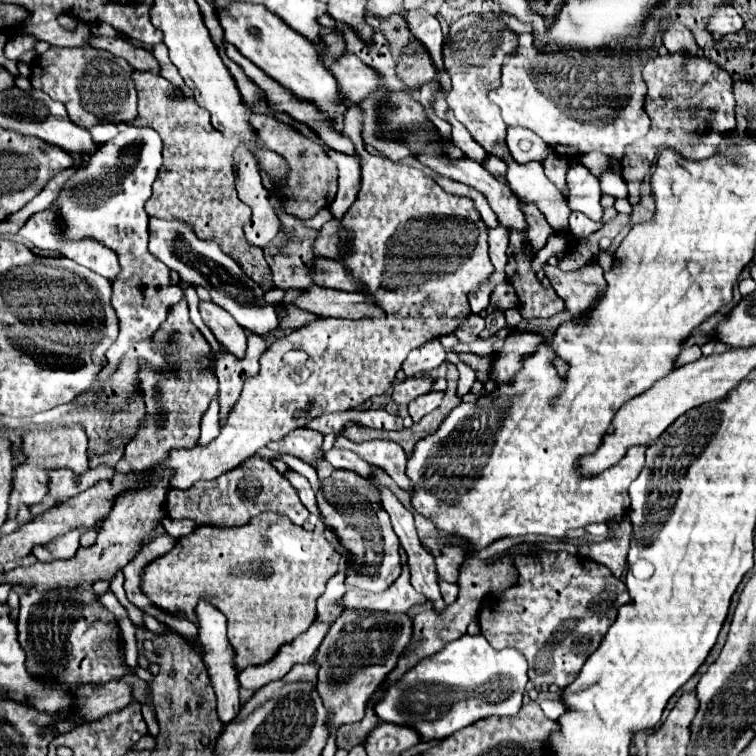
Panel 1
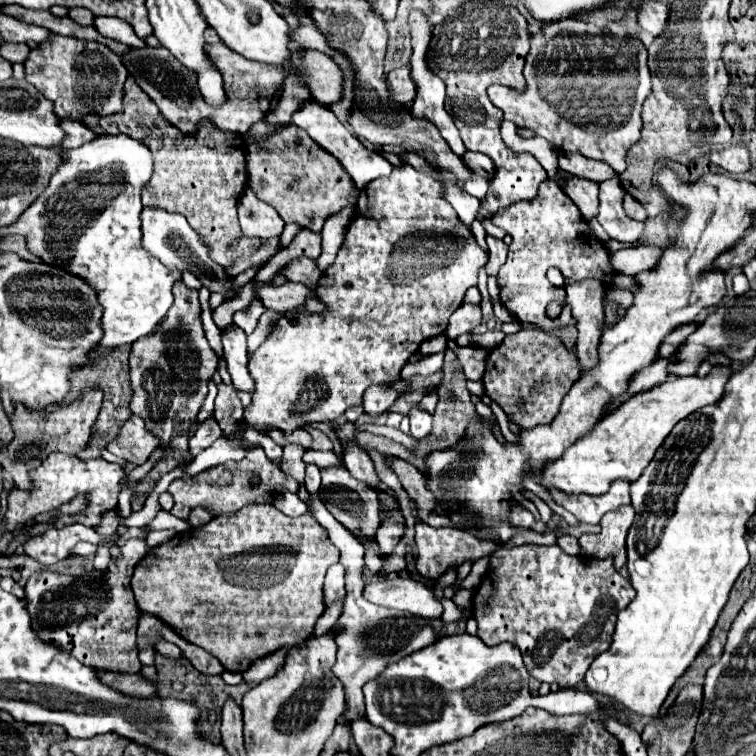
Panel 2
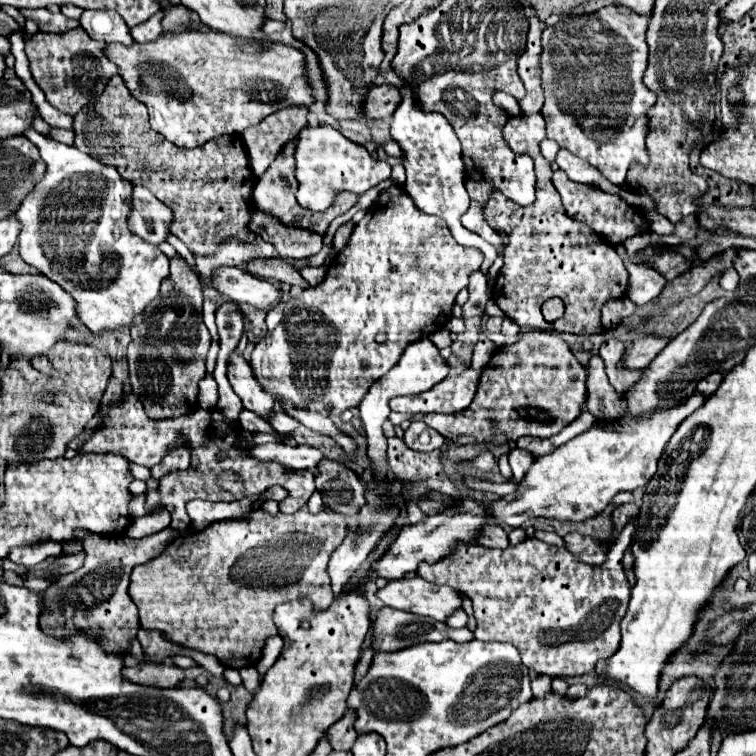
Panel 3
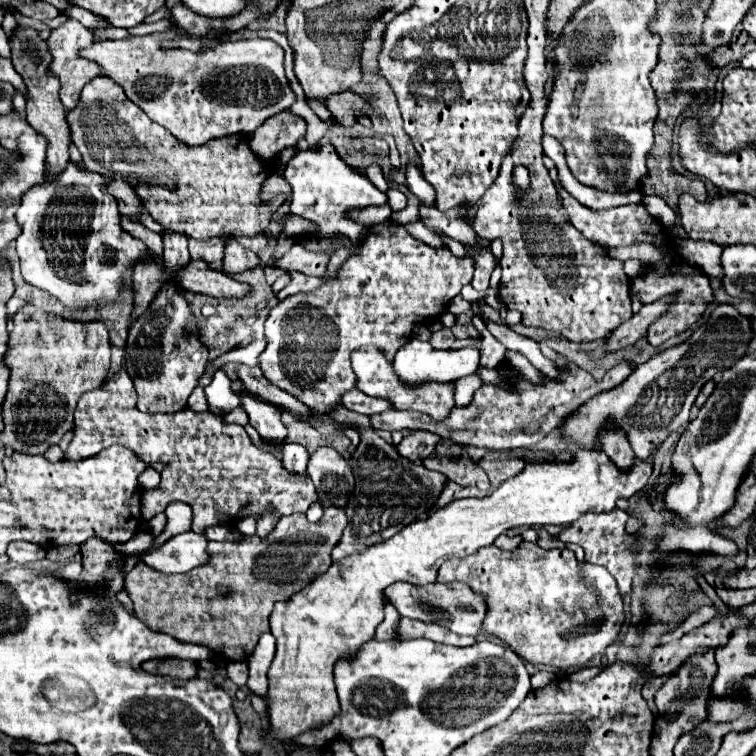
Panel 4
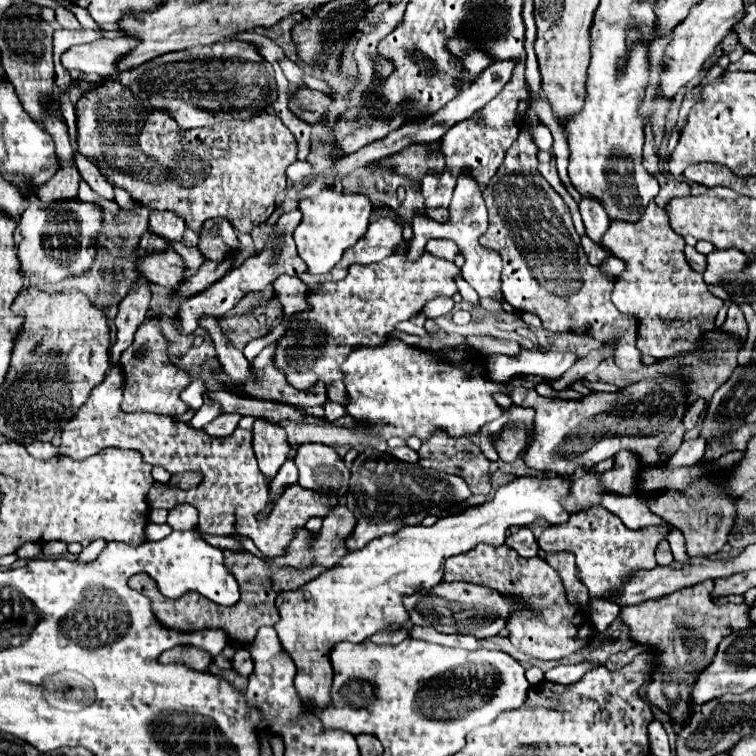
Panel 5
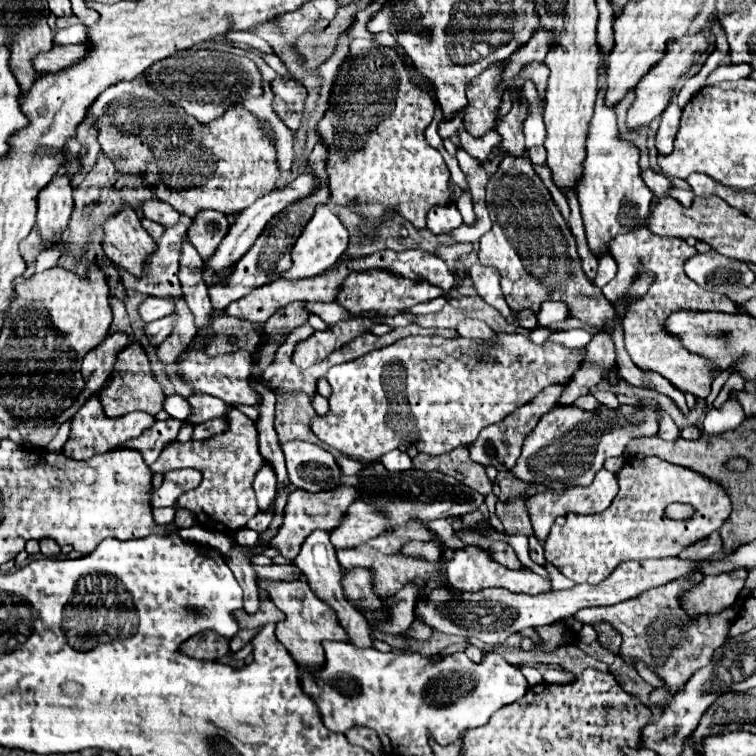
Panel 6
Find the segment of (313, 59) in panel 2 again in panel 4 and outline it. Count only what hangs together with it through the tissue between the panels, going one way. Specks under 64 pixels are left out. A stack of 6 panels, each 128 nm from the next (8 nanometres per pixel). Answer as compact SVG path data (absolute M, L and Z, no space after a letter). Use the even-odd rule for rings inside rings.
M180 32L100 40L80 50L80 56L98 62L102 74L118 82L152 122L164 126L186 146L200 146L220 136L250 134L266 118L296 102L284 72L284 50L274 40L216 40L214 46L192 52L164 48L164 40L172 40L172 36L180 36Z

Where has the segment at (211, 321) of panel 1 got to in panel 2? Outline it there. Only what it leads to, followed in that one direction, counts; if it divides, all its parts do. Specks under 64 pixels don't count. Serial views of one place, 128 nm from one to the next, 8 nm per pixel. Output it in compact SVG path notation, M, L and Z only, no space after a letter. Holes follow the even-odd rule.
M230 324L222 330L222 344L224 344L224 358L228 364L228 372L232 382L238 390L252 392L254 380L248 374L248 348L246 348L246 334L236 326Z

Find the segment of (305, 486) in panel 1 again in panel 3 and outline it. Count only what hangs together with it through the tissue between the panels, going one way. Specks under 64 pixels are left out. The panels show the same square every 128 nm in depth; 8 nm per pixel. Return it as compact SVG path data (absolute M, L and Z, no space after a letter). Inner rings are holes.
M380 608L378 612L374 612L370 616L372 622L372 650L374 652L396 652L396 650L404 650L408 646L414 644L424 644L424 642L438 642L438 640L454 640L454 642L470 642L474 638L474 632L470 628L450 628L442 622L436 620L428 620L426 616L416 616L410 612L400 612L394 608Z

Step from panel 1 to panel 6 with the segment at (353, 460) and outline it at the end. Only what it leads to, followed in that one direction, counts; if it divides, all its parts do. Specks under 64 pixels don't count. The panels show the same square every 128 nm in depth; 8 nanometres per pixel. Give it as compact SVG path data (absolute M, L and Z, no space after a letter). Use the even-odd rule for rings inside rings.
M274 498L274 502L272 502L270 510L268 510L268 512L258 512L258 514L246 524L246 528L252 528L252 530L256 530L256 532L264 532L264 530L270 526L272 518L274 518L274 506L276 506L276 498Z

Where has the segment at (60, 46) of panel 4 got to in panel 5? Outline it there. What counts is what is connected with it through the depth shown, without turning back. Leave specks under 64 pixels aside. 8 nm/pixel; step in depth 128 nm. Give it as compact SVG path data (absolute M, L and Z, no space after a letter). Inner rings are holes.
M56 10L56 20L60 22L60 26L62 28L68 28L68 30L82 30L82 26L80 26L80 22L76 20L76 16L72 14L72 12L68 12L68 10Z

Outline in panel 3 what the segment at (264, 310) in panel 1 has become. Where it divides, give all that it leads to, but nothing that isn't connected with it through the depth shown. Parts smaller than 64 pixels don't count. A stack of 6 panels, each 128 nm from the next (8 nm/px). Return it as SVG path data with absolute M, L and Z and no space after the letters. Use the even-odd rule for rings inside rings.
M134 186L132 192L132 214L128 218L132 232L140 236L140 240L160 246L168 240L170 226L172 226L172 210L162 204L150 190Z

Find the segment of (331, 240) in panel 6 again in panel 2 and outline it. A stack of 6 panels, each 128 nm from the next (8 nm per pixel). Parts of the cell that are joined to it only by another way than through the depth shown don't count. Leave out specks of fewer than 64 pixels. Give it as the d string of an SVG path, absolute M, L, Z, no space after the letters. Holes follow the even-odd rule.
M306 100L302 106L300 106L300 112L296 112L296 116L292 116L292 124L304 128L308 132L308 136L318 144L322 146L326 152L330 152L332 156L336 156L340 160L340 164L344 166L344 170L350 174L350 178L354 180L354 184L362 190L366 184L370 184L372 180L380 178L380 176L388 176L392 172L392 166L386 158L382 158L378 152L374 150L368 150L356 136L350 134L350 130L340 124L340 120L336 118L336 114L326 106L326 104L320 104L318 100Z

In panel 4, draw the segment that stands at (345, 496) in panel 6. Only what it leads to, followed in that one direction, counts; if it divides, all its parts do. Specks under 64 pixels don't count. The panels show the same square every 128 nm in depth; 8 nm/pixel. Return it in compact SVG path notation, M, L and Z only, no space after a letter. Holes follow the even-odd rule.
M124 368L114 378L110 378L102 388L88 392L80 398L78 408L74 412L74 438L64 454L68 460L84 460L84 458L94 456L112 444L126 446L128 450L136 452L136 456L140 456L140 460L146 464L152 464L152 462L166 464L161 473L158 488L145 489L141 495L140 512L144 520L150 520L152 516L164 512L170 502L180 501L192 506L192 512L194 512L192 530L194 532L202 534L208 526L216 526L220 514L228 514L230 518L234 518L234 516L246 518L246 516L262 514L262 518L258 520L256 534L266 536L268 532L272 532L272 528L276 526L280 516L294 514L294 512L306 512L308 506L318 500L316 488L314 488L312 480L308 480L308 476L288 472L276 454L256 448L242 426L222 422L220 414L214 414L208 410L194 412L190 408L174 412L174 414L144 414L144 412L140 412L136 408L134 384ZM230 464L234 464L234 466L230 466ZM270 506L276 508L276 516L266 512Z

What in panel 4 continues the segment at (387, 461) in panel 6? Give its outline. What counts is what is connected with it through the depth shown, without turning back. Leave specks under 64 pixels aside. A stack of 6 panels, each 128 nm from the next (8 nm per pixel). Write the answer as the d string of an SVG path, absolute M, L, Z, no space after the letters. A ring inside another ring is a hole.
M412 430L410 434L406 434L402 438L402 442L398 444L398 452L410 460L416 460L416 458L428 458L436 444L440 442L442 438L436 436L436 432L422 432L422 430Z

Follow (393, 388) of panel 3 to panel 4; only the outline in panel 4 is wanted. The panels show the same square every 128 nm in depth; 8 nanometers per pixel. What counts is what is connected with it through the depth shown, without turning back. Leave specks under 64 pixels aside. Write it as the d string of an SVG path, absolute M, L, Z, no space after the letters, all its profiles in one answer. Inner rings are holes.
M412 338L404 344L394 358L394 372L404 380L404 384L430 384L430 382L452 382L462 376L474 374L478 368L478 348L462 346L458 350L436 350L428 342Z

